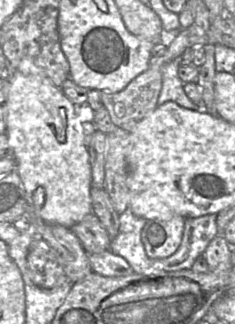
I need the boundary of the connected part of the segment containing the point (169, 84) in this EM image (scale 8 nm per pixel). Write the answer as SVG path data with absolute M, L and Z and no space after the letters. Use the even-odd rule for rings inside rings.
M180 57L169 62L162 73L162 88L159 94L157 105L172 101L183 108L195 111L204 111L198 104L192 102L185 94L183 82L178 76Z

